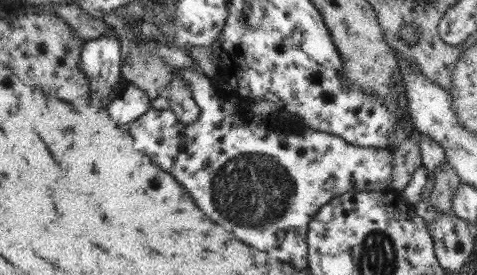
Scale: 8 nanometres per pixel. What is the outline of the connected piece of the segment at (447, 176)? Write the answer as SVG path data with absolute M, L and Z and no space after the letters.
M447 161L443 165L444 167L436 168L436 172L433 173L433 187L428 200L438 212L454 216L454 211L450 207L450 198L452 198L454 188L459 184L459 179L454 169L447 164Z

